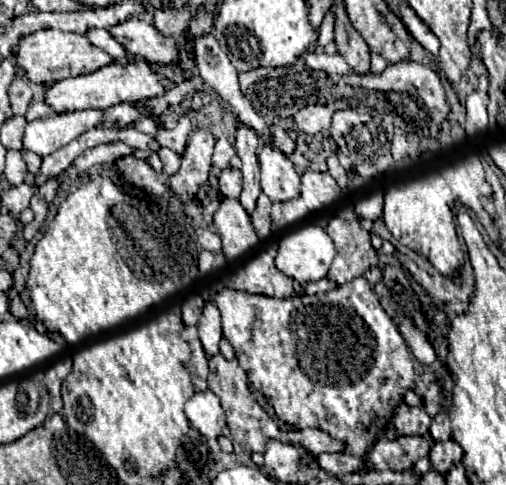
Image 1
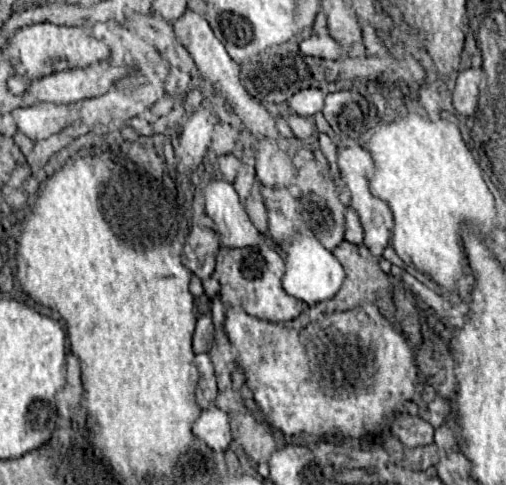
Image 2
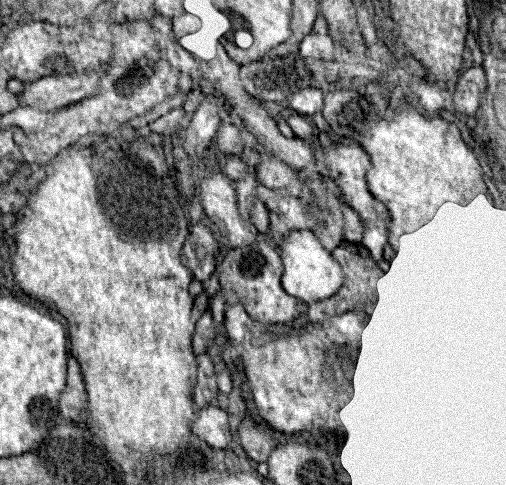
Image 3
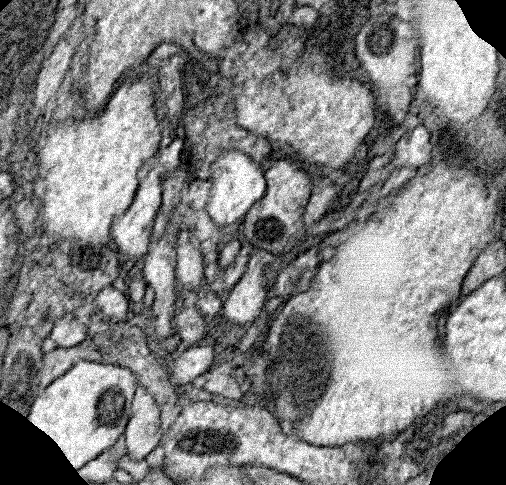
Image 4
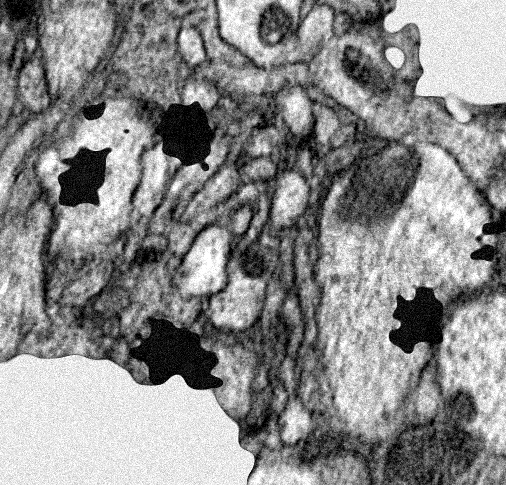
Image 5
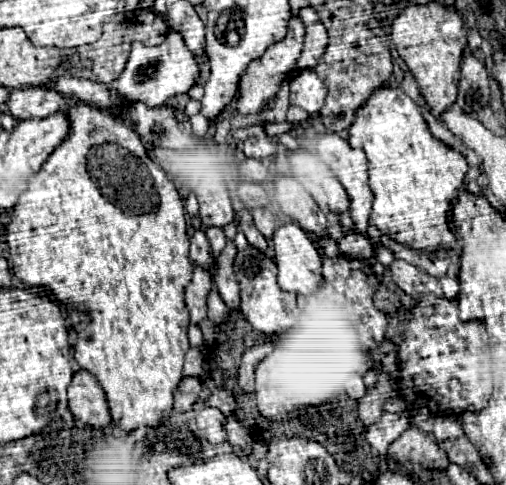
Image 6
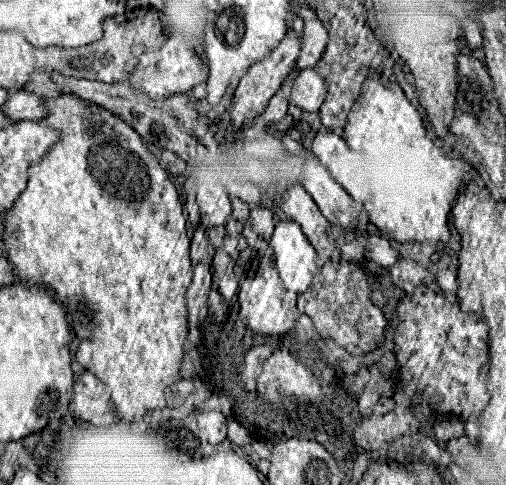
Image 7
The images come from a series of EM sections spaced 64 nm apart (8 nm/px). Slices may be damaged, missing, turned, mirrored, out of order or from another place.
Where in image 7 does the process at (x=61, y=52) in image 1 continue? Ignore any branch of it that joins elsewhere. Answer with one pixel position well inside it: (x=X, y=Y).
(x=6, y=61)

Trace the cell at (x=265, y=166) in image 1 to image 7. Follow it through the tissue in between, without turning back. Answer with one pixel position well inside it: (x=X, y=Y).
(x=301, y=207)

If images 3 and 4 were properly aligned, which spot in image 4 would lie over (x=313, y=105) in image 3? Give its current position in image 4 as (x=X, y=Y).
(x=112, y=294)

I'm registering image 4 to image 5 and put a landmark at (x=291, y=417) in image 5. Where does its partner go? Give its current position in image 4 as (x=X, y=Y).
(x=406, y=151)

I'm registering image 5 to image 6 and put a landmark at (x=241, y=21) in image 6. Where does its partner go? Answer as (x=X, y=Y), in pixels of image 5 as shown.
(x=264, y=21)

